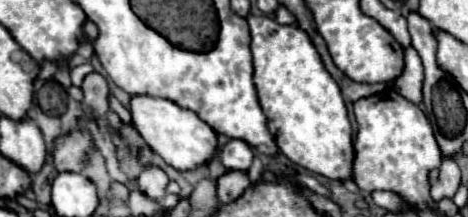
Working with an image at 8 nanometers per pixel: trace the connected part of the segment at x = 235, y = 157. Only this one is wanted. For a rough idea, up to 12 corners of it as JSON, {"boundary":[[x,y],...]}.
{"boundary":[[229,140],[219,158],[227,170],[249,170],[253,150]]}

